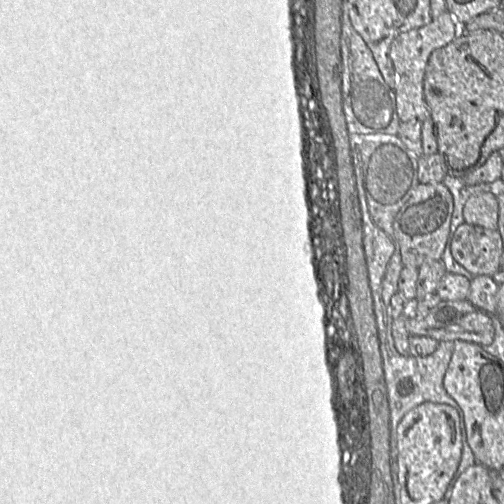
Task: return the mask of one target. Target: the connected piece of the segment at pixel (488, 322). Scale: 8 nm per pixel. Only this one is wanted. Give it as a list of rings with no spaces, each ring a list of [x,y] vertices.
[[[468,300],[438,302],[425,316],[406,313],[405,328],[409,335],[422,335],[442,341],[468,341],[480,346],[489,345],[494,339],[492,316],[484,313]]]

